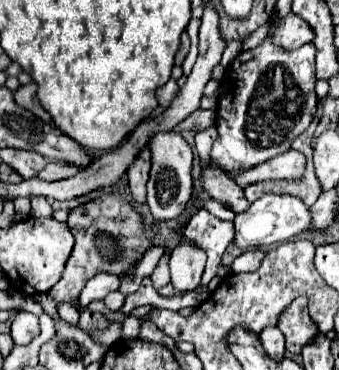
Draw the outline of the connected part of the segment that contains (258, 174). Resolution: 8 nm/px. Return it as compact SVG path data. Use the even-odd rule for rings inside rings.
M289 150L289 152L283 152L263 164L257 164L249 170L239 172L235 176L235 182L241 188L247 188L249 184L263 182L263 180L275 180L275 178L295 180L295 178L301 178L303 168L305 168L305 156L301 156L301 152Z

